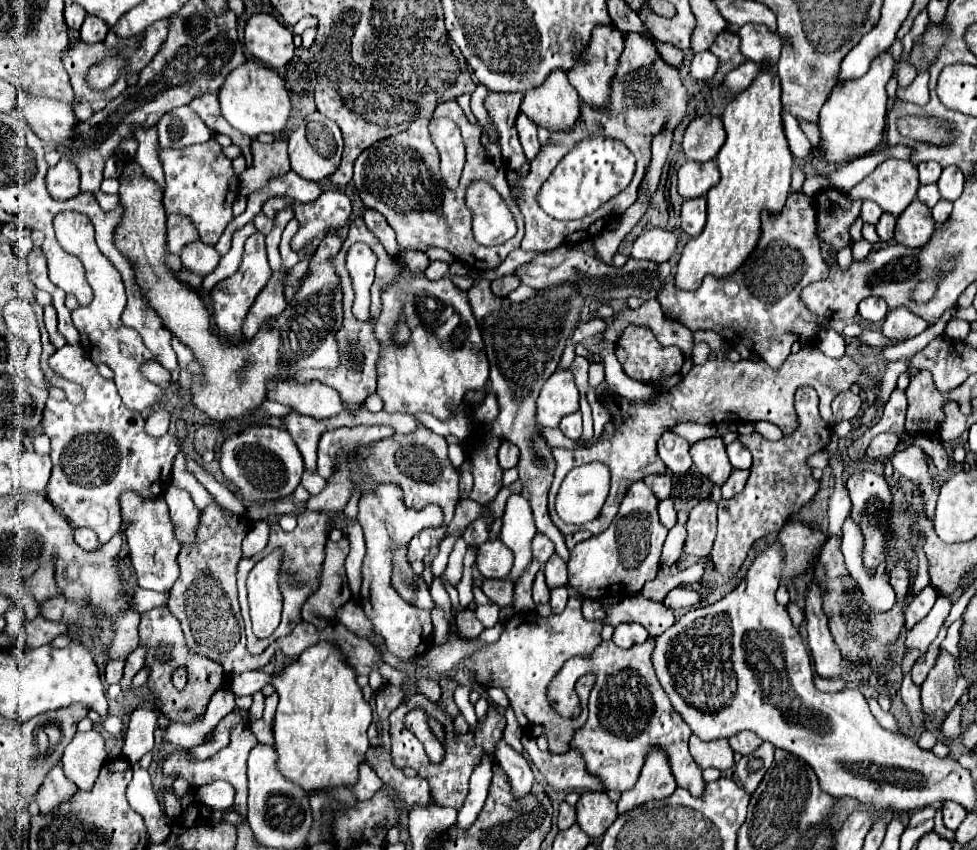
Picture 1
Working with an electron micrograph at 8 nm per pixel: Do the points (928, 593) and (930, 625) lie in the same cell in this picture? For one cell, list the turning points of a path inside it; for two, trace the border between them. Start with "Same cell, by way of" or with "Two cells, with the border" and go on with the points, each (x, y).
Two cells, with the border (908, 631), (910, 631), (917, 623), (919, 623), (929, 614), (937, 600), (938, 595)

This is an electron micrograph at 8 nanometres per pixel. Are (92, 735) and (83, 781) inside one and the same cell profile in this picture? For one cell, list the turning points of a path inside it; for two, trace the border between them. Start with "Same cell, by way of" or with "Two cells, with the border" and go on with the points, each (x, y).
Same cell, by way of (89, 758)

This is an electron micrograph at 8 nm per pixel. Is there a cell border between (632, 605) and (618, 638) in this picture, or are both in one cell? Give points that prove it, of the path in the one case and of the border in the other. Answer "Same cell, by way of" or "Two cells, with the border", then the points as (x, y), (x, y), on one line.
Two cells, with the border (614, 627), (617, 627), (619, 624), (622, 623), (636, 622), (641, 624), (642, 627), (645, 627), (647, 632), (650, 632), (650, 637)

